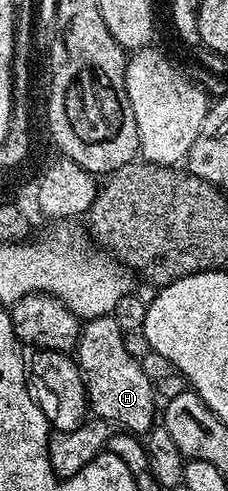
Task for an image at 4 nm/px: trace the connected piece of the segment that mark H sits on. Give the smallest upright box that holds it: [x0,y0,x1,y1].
[74,317,158,436]

